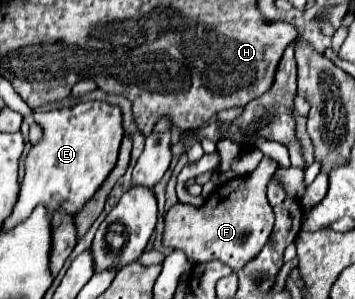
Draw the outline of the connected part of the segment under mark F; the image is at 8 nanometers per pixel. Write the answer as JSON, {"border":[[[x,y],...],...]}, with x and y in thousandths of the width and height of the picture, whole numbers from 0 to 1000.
{"border":[[[744,525],[727,552],[727,565],[715,565],[704,585],[687,592],[665,592],[648,599],[637,619],[620,619],[569,692],[546,692],[530,679],[496,679],[479,692],[479,706],[462,726],[462,779],[456,779],[456,819],[479,826],[479,833],[501,833],[518,839],[524,860],[541,880],[580,880],[580,873],[603,873],[620,866],[625,880],[648,886],[654,900],[676,900],[687,893],[699,873],[710,873],[744,826],[744,813],[755,806],[766,759],[772,759],[772,706],[749,666],[749,625],[755,605],[766,599],[777,572],[777,545],[761,525]]]}

